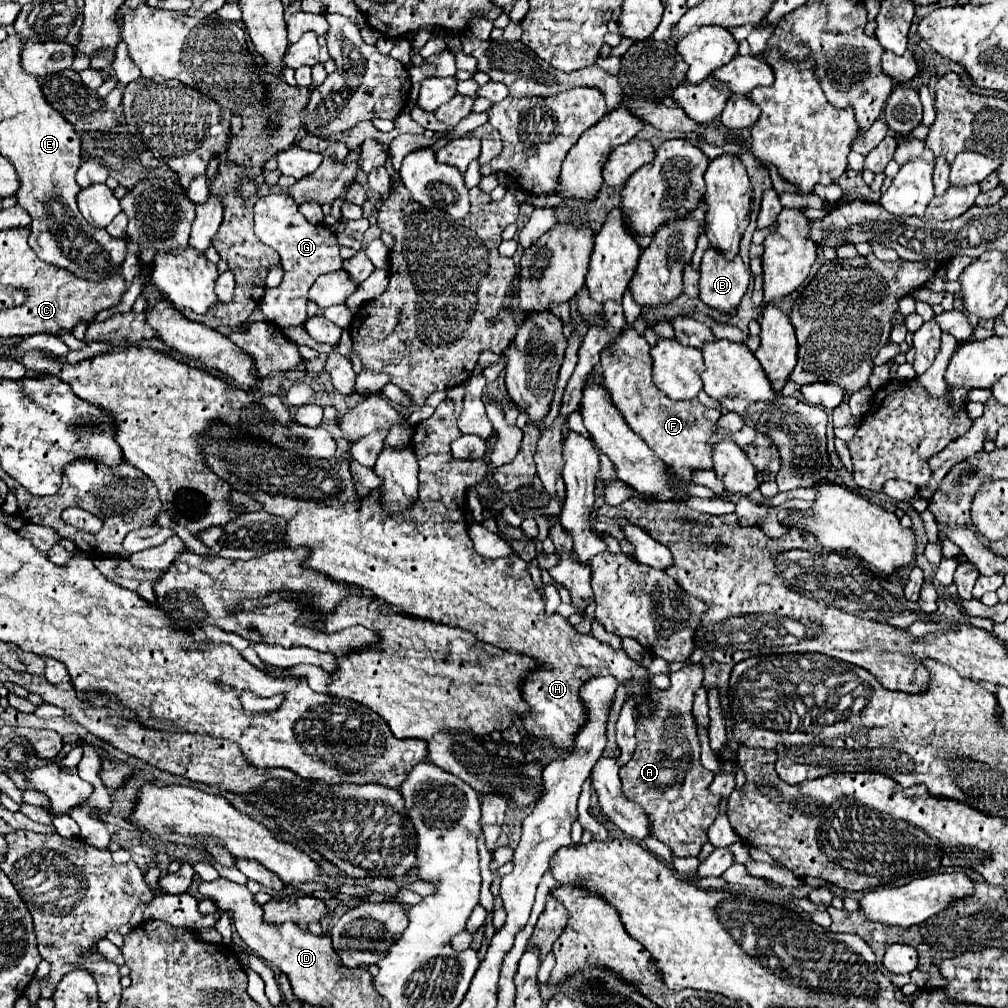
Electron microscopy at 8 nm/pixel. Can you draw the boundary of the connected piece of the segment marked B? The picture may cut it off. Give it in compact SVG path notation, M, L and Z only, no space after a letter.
M707 248L701 260L701 300L721 312L733 312L747 292L749 272L745 270L741 256L727 260L721 252Z

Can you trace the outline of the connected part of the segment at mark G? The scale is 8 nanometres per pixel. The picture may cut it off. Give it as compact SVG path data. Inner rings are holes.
M275 192L259 198L255 204L255 234L263 244L279 252L285 272L281 284L263 296L261 310L265 318L279 328L303 324L307 320L307 292L311 284L317 280L317 276L339 270L343 262L333 230L323 224L309 224L289 194Z

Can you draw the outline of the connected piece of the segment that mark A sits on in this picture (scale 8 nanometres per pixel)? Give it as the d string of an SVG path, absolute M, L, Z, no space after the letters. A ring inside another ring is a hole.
M701 664L681 668L679 672L671 674L671 684L667 690L653 688L649 696L653 696L653 716L645 716L645 720L637 720L637 748L633 752L633 758L621 766L621 786L623 794L627 800L635 802L645 810L649 816L649 828L651 836L663 842L665 846L671 848L675 856L697 856L701 846L707 840L707 828L713 824L715 816L719 814L719 802L721 796L715 796L709 792L709 784L715 778L713 772L705 770L703 764L699 762L699 752L701 752L701 742L697 736L697 722L691 712L695 690L699 690L703 680L703 668Z

